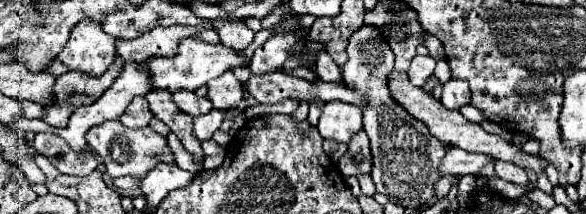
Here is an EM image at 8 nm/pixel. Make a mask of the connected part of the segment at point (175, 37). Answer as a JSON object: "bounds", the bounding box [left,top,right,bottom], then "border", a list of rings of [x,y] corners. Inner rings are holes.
{"bounds":[116,21,210,63],"border":[[[204,21],[202,27],[184,27],[184,25],[172,25],[172,27],[154,27],[152,31],[146,31],[144,35],[132,39],[132,41],[116,41],[116,55],[124,59],[124,63],[136,63],[144,61],[148,57],[160,55],[176,55],[176,47],[180,39],[192,37],[202,29],[210,29],[210,21]]]}

